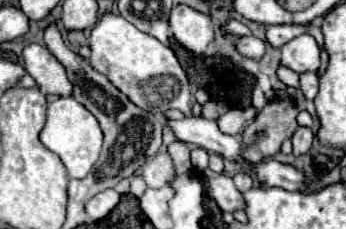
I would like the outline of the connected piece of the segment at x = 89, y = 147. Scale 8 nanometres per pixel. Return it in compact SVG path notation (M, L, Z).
M57 97L49 103L47 107L47 123L39 135L41 143L59 155L61 163L67 169L69 179L83 179L89 175L93 165L99 159L101 153L101 143L103 143L103 131L99 127L99 121L91 111L87 111L79 101L73 97Z

